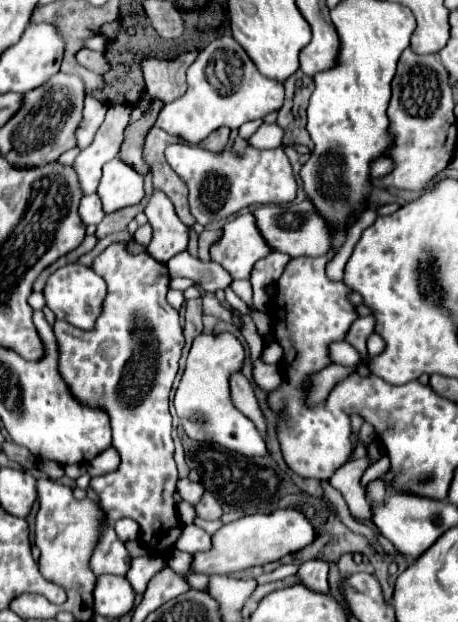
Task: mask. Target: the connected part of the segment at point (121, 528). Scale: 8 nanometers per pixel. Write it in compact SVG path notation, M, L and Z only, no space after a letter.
M118 520L114 522L114 530L116 530L116 536L122 540L122 542L130 542L130 540L138 540L138 526L134 524L134 520Z

